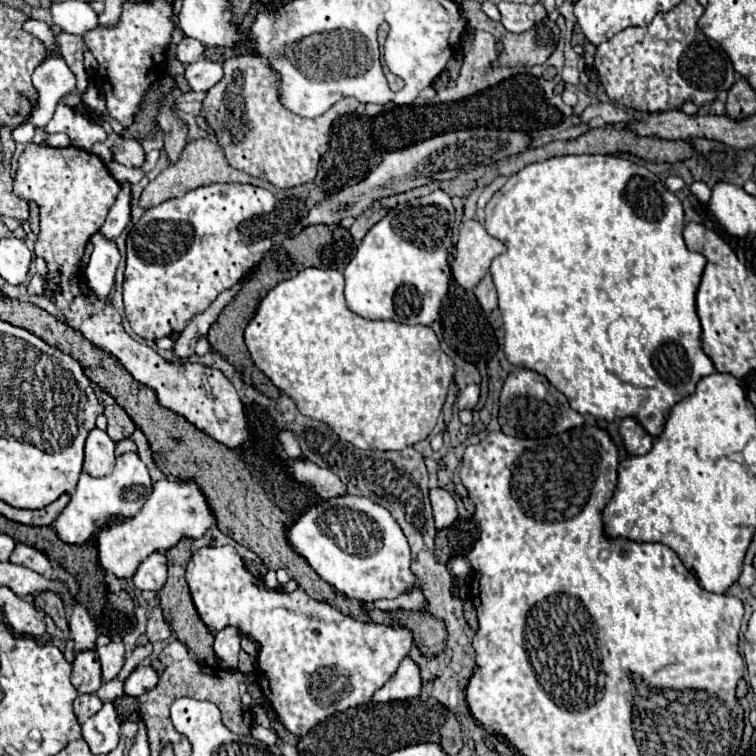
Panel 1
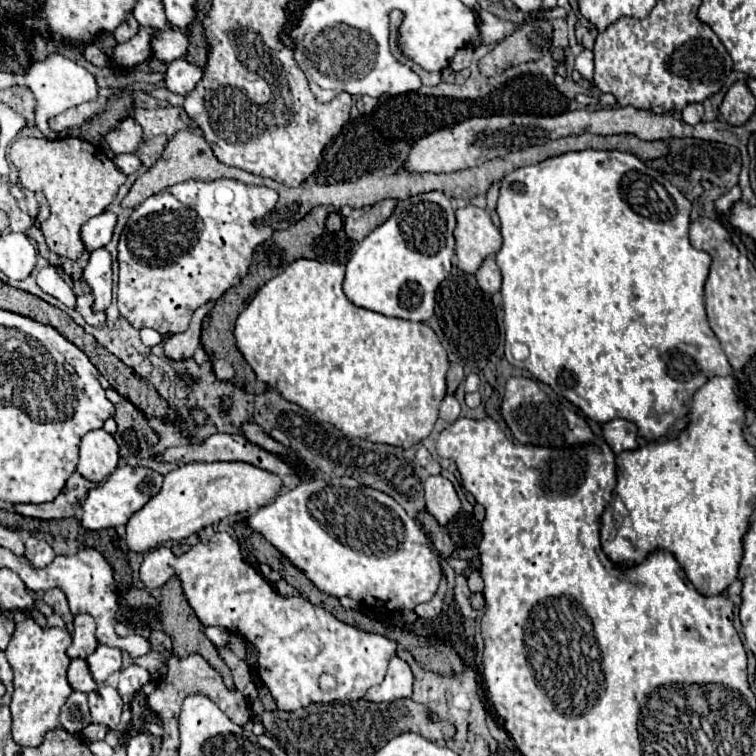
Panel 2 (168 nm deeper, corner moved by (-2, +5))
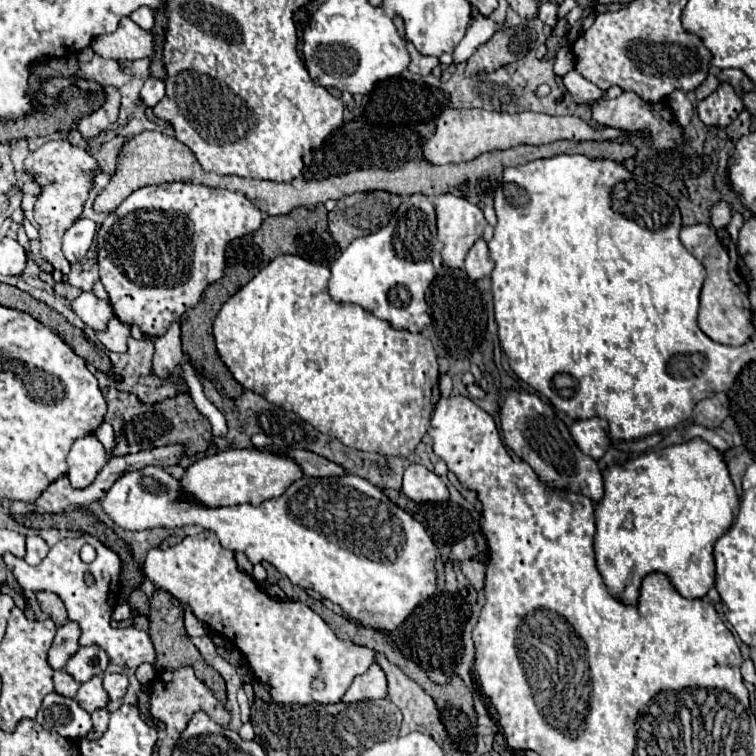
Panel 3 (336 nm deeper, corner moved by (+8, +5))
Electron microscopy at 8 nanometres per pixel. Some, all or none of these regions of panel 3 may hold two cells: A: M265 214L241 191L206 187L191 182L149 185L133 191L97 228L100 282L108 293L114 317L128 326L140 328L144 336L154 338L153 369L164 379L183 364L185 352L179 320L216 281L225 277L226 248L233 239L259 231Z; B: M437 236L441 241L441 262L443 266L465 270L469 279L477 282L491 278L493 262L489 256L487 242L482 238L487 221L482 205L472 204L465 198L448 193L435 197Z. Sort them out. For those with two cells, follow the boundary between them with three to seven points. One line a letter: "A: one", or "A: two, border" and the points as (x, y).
A: two, border (178, 320), (176, 319), (160, 336), (154, 338)
B: two, border (481, 238), (465, 254), (464, 268)

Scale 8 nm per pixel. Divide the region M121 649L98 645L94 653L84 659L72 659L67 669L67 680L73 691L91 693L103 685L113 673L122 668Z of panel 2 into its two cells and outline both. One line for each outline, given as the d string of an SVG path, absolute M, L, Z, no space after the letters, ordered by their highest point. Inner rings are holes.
M98 645L94 653L86 658L86 664L92 679L97 685L103 685L113 673L118 672L122 668L121 649L117 647L107 647L106 645Z
M72 659L67 669L67 680L73 691L82 691L84 694L91 693L98 687L92 679L88 665L84 659Z

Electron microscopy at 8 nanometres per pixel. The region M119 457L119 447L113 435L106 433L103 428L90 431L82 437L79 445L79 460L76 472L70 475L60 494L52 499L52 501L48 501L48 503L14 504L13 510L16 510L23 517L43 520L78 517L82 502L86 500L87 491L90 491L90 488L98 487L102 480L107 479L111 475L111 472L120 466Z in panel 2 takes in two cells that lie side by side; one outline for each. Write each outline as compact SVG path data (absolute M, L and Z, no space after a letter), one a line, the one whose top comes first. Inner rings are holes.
M103 428L95 429L82 437L76 472L93 483L107 479L120 466L119 447L113 435Z
M74 472L64 484L64 489L52 501L41 504L14 504L13 510L23 517L43 520L75 518L80 515L87 491L98 486L99 483L88 481L80 473Z

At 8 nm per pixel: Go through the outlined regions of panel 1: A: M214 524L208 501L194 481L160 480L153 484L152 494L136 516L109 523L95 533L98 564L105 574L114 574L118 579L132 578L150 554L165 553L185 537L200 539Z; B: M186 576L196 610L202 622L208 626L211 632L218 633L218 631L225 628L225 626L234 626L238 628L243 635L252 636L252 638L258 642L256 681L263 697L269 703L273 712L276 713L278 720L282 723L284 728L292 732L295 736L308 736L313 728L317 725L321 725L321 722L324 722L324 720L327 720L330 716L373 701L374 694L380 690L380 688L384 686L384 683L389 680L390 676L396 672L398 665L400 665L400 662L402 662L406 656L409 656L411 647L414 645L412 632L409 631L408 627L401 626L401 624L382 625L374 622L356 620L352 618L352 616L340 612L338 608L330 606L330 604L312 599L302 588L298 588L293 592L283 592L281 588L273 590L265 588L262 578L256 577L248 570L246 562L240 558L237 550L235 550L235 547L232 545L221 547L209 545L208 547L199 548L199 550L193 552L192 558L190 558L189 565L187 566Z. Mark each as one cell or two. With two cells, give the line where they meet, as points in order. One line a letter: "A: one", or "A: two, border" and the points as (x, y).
A: one
B: one

